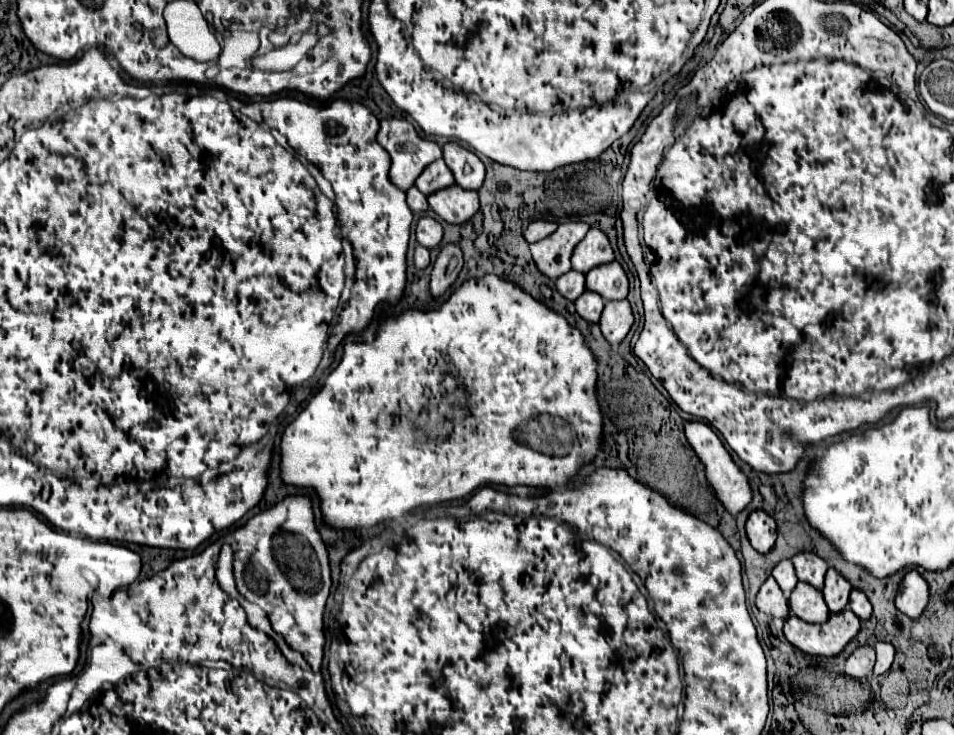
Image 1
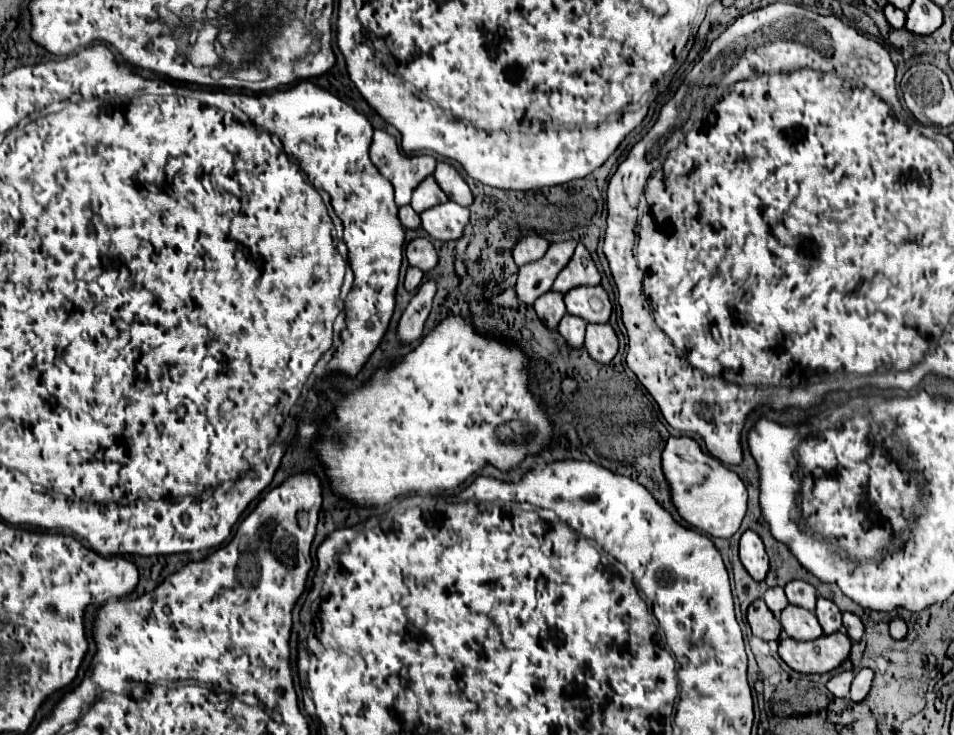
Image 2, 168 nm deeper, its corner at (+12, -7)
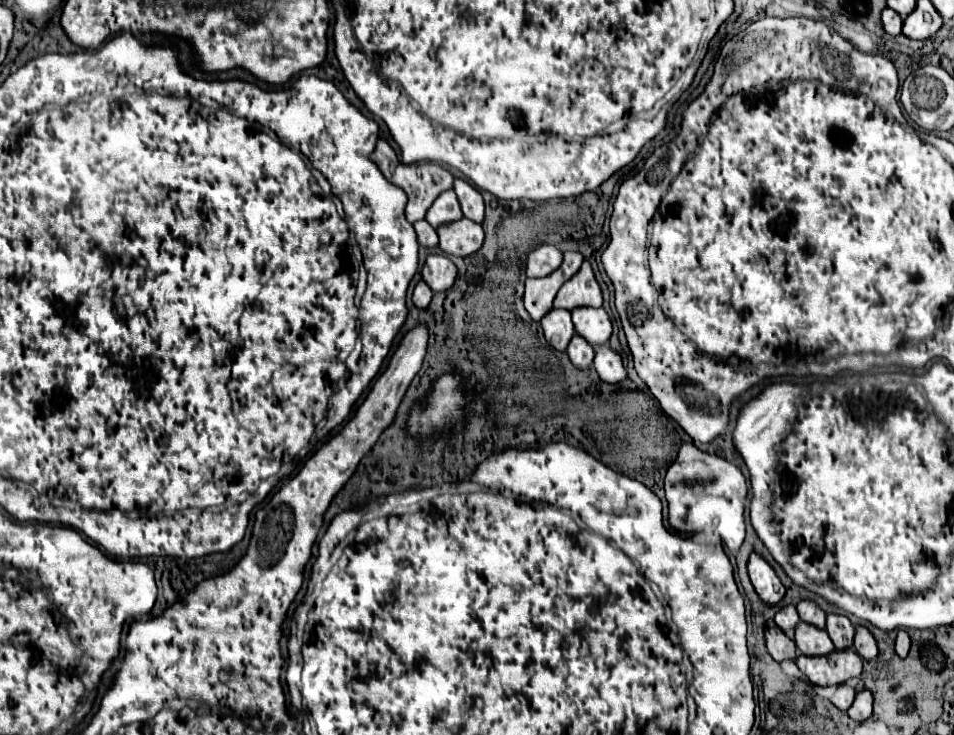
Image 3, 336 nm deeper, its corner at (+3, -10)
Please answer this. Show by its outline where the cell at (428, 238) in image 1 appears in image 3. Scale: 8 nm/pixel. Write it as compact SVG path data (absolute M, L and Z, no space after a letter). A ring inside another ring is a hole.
M429 255L423 265L423 279L433 291L445 291L453 285L457 275L455 263L445 255Z

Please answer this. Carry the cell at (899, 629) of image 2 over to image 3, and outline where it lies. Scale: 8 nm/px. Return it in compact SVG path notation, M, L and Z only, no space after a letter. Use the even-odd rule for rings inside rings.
M901 629L901 631L897 633L897 643L895 643L895 651L897 651L897 655L899 655L899 657L907 657L909 647L911 647L911 639L909 639L907 631Z

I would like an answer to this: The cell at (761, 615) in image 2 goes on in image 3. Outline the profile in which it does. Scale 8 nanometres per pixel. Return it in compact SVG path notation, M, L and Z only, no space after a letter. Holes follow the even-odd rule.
M769 619L767 625L765 625L765 643L767 643L769 655L771 655L775 661L795 659L795 657L797 657L795 641L793 641L783 629L779 629L779 625L775 625L773 619Z

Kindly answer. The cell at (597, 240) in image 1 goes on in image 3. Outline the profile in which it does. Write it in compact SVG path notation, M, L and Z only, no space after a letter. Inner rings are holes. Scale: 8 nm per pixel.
M585 259L581 269L565 281L555 297L555 307L561 309L575 309L575 307L601 307L603 293L591 269L591 263Z

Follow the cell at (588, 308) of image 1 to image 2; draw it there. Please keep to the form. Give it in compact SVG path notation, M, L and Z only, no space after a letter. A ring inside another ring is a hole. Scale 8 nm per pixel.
M566 314L558 326L558 332L562 334L562 338L574 346L574 348L582 348L584 344L584 332L586 332L586 322L582 322L582 318L578 316L570 316Z

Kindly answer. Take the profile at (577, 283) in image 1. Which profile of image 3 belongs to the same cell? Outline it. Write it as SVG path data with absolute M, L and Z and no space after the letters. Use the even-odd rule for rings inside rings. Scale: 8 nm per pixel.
M551 309L543 319L541 327L545 331L545 339L557 351L565 351L567 343L575 335L571 313L567 309Z

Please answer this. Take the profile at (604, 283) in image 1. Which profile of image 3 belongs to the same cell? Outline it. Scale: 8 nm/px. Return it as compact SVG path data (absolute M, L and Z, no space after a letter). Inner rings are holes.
M579 307L571 311L575 331L585 337L593 347L603 345L611 337L611 319L603 307Z

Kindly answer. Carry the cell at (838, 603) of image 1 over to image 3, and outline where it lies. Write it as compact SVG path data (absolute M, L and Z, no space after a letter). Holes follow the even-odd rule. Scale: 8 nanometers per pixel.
M827 615L827 633L835 645L835 649L847 649L853 645L853 625L845 615Z

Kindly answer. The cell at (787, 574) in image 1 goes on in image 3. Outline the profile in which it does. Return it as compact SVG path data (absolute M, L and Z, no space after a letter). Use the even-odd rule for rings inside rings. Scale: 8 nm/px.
M785 605L785 607L781 607L781 609L777 611L777 615L775 615L775 623L777 623L787 635L791 635L793 629L797 627L797 623L799 623L799 615L797 615L795 605Z

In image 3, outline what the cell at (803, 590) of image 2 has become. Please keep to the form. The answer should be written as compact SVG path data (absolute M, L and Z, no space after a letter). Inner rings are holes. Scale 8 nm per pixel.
M803 599L797 603L797 613L801 617L801 621L805 623L811 623L815 627L825 627L825 611L815 603L815 601L809 601L809 599Z

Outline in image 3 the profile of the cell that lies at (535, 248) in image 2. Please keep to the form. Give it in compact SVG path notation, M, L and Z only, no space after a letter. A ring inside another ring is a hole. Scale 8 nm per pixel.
M541 245L529 253L527 277L543 277L553 273L563 261L563 253L553 245Z

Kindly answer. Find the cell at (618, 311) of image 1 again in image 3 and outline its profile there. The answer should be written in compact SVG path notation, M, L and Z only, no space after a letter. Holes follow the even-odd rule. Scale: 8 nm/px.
M597 345L595 347L595 361L593 367L597 369L599 377L605 383L619 383L625 379L625 369L621 355L611 345Z

